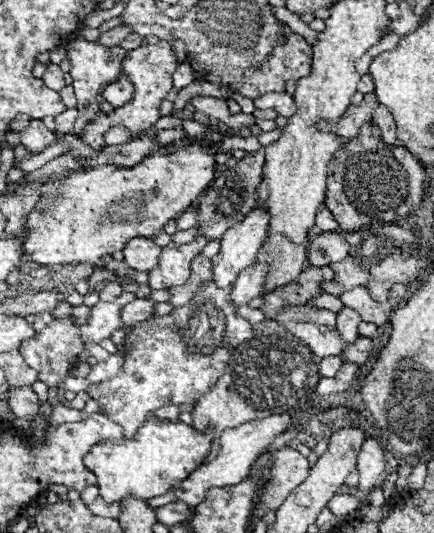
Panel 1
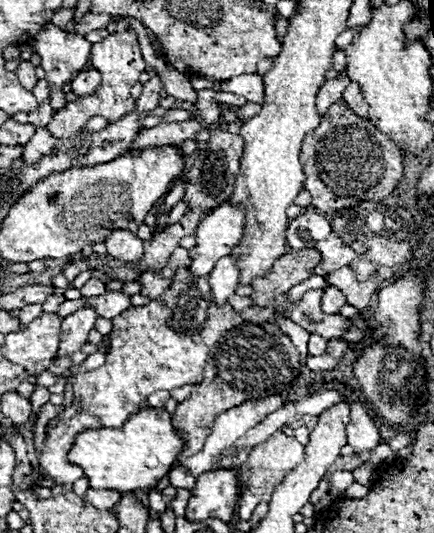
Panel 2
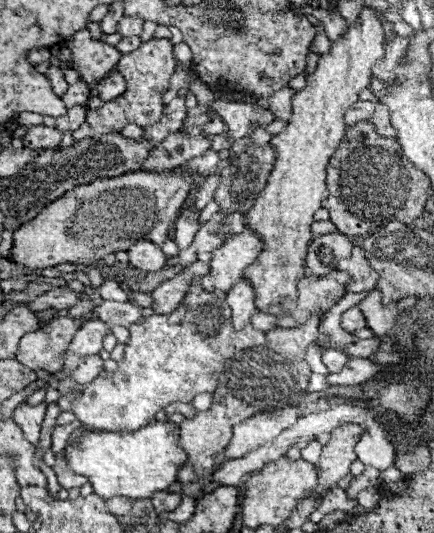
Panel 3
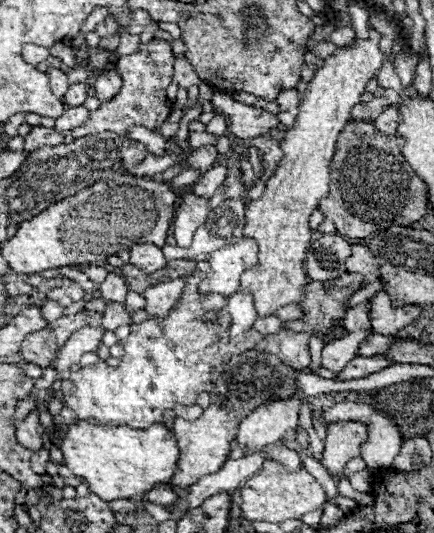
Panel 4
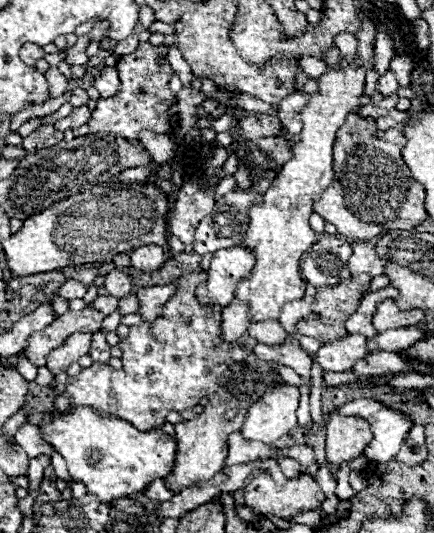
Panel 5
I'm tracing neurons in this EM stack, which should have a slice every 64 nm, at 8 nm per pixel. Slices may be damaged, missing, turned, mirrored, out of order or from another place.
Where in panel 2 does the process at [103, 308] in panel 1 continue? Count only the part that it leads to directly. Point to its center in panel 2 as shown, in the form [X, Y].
[74, 331]

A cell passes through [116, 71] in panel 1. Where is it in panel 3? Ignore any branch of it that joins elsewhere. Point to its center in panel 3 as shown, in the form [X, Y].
[95, 61]

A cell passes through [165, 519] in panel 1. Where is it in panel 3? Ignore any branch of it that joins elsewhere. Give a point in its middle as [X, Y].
[165, 502]

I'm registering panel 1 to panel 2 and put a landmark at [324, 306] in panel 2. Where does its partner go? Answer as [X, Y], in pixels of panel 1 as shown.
[341, 326]

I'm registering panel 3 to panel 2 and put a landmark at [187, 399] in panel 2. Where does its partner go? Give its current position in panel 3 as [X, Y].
[199, 412]

